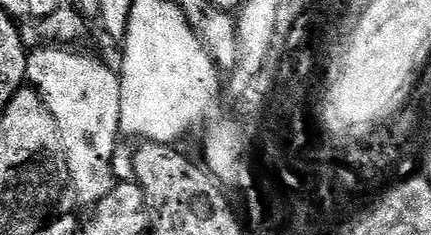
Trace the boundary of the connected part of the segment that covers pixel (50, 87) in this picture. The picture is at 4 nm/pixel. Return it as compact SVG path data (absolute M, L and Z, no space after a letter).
M48 45L29 51L26 60L26 82L37 90L40 100L48 104L52 120L60 128L60 140L66 153L70 185L77 201L92 208L116 185L113 153L120 141L121 77L98 58L81 54L78 48Z

